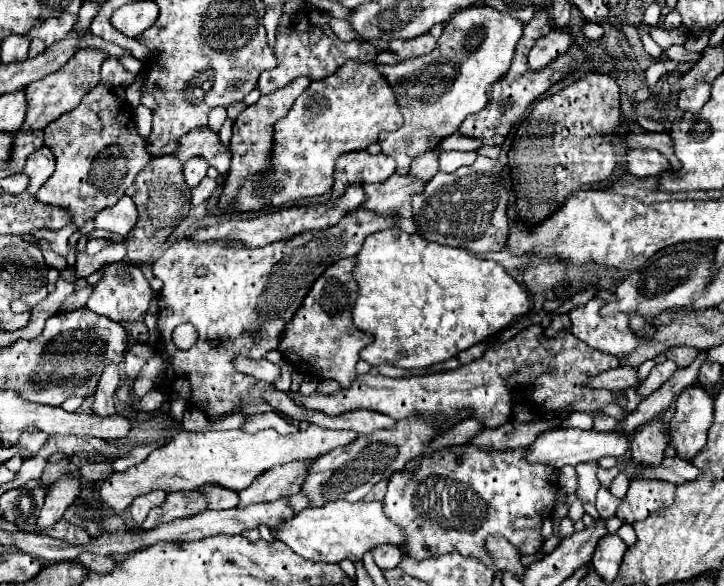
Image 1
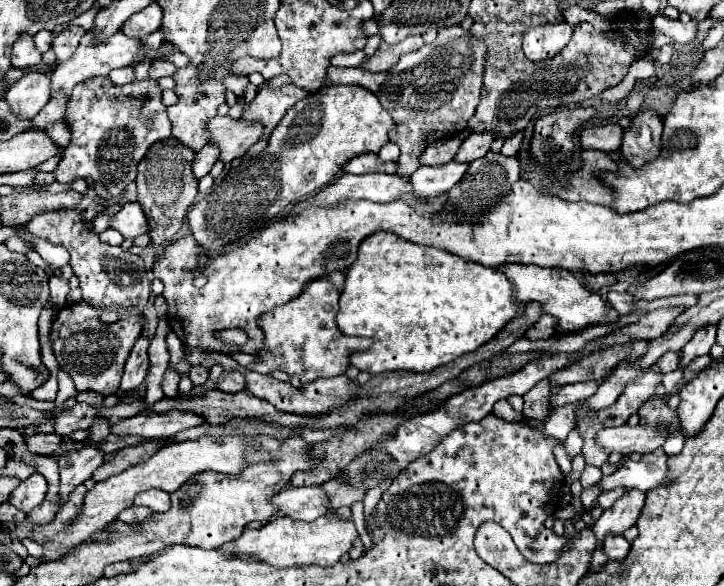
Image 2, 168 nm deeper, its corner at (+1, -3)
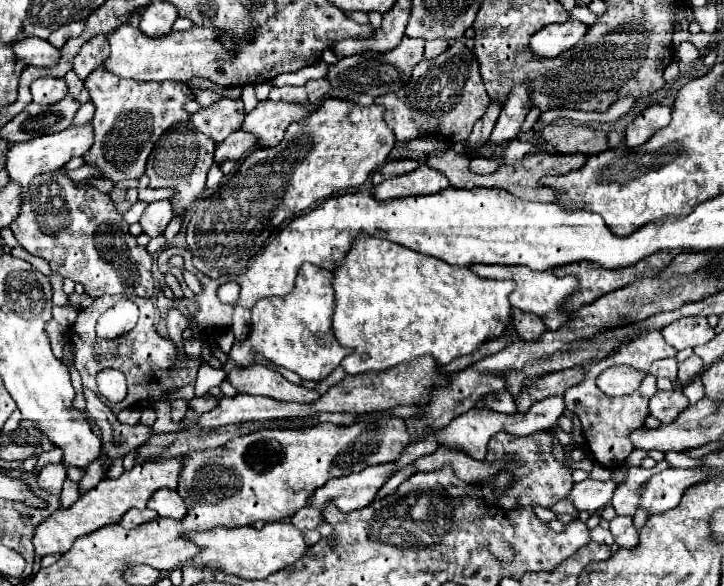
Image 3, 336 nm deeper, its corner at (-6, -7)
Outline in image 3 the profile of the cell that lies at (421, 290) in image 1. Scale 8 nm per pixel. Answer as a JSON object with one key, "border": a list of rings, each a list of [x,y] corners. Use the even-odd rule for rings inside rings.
{"border":[[[358,236],[352,240],[344,262],[334,270],[334,336],[344,348],[354,350],[340,366],[346,374],[360,374],[368,370],[386,370],[424,354],[432,354],[442,366],[450,364],[454,358],[472,354],[482,344],[502,336],[504,328],[510,324],[512,306],[508,296],[512,290],[512,280],[486,280],[466,266],[446,264],[390,240]]]}

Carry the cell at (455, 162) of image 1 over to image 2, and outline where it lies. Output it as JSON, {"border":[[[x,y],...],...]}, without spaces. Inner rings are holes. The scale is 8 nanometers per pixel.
{"border":[[[473,132],[471,136],[465,138],[465,142],[457,150],[453,162],[469,164],[469,162],[473,162],[477,158],[483,158],[489,152],[491,142],[493,142],[493,136],[487,136],[485,132]]]}

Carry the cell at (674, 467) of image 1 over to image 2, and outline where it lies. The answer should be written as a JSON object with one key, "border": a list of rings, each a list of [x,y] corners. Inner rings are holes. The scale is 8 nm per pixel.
{"border":[[[657,448],[655,452],[643,454],[639,462],[625,458],[625,462],[617,468],[615,474],[601,478],[599,486],[603,490],[613,490],[623,486],[623,488],[635,488],[647,492],[657,486],[669,484],[667,474],[669,474],[667,454],[661,448]]]}

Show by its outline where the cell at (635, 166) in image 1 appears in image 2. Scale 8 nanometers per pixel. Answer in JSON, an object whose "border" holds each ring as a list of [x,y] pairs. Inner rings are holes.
{"border":[[[643,110],[633,118],[631,128],[623,134],[621,158],[627,160],[633,168],[655,160],[661,152],[663,123],[661,116],[651,110]]]}

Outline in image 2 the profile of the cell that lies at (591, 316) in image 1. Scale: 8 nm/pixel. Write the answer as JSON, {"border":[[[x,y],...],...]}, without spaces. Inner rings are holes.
{"border":[[[505,264],[499,270],[511,278],[515,296],[521,302],[527,302],[527,300],[541,302],[543,310],[559,320],[557,324],[559,332],[577,332],[579,328],[583,330],[603,322],[607,316],[607,310],[609,310],[607,302],[599,294],[589,292],[573,272],[567,272],[561,268],[539,268],[539,266],[525,266],[525,264]]]}

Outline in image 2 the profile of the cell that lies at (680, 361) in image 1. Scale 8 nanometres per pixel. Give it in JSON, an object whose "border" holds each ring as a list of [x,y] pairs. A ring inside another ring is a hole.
{"border":[[[665,352],[659,358],[657,366],[661,368],[661,372],[673,372],[673,370],[677,370],[677,366],[679,366],[679,352]]]}

